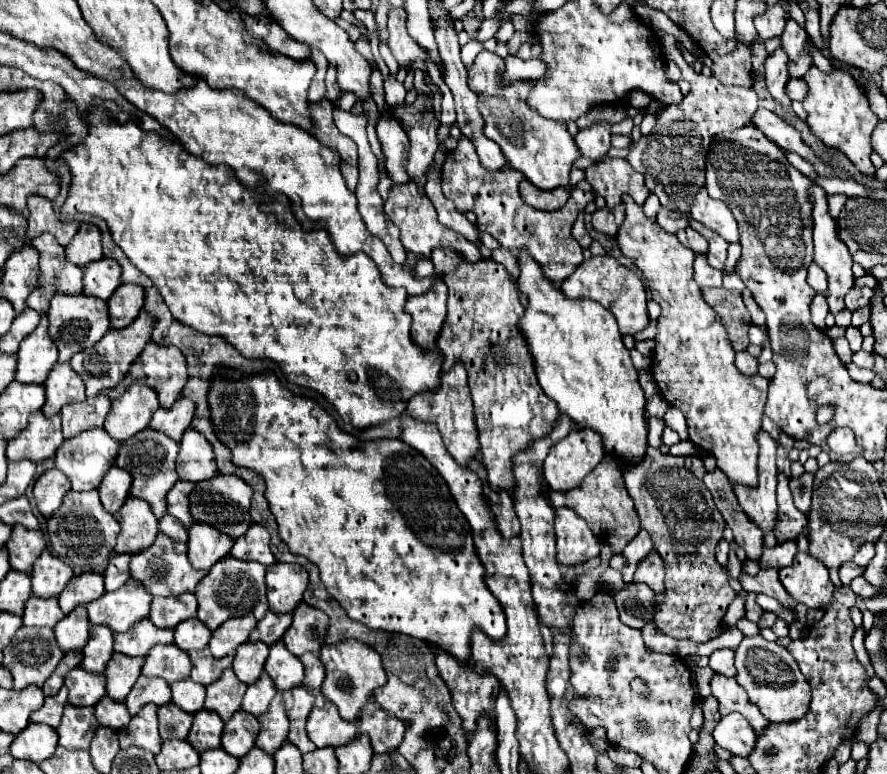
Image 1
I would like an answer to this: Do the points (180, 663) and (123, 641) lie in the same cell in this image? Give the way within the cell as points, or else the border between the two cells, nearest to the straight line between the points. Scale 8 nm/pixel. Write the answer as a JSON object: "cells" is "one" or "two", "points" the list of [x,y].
{"cells":"two","points":[[145,657],[152,651],[152,648],[155,648],[157,645],[167,646],[174,643]]}

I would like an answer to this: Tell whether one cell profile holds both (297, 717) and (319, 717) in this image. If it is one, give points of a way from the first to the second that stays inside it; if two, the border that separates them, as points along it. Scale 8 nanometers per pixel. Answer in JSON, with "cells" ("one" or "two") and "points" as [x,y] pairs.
{"cells":"two","points":[[313,707],[307,719],[306,730],[310,740],[317,746],[317,749]]}

